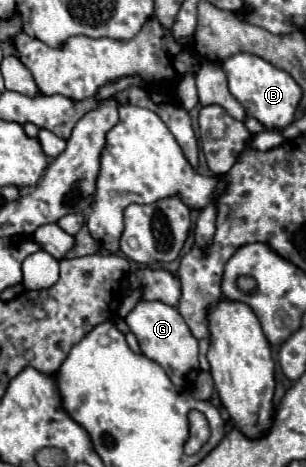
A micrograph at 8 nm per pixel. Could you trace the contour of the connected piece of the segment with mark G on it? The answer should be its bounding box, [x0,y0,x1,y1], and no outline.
[125,301,199,387]

